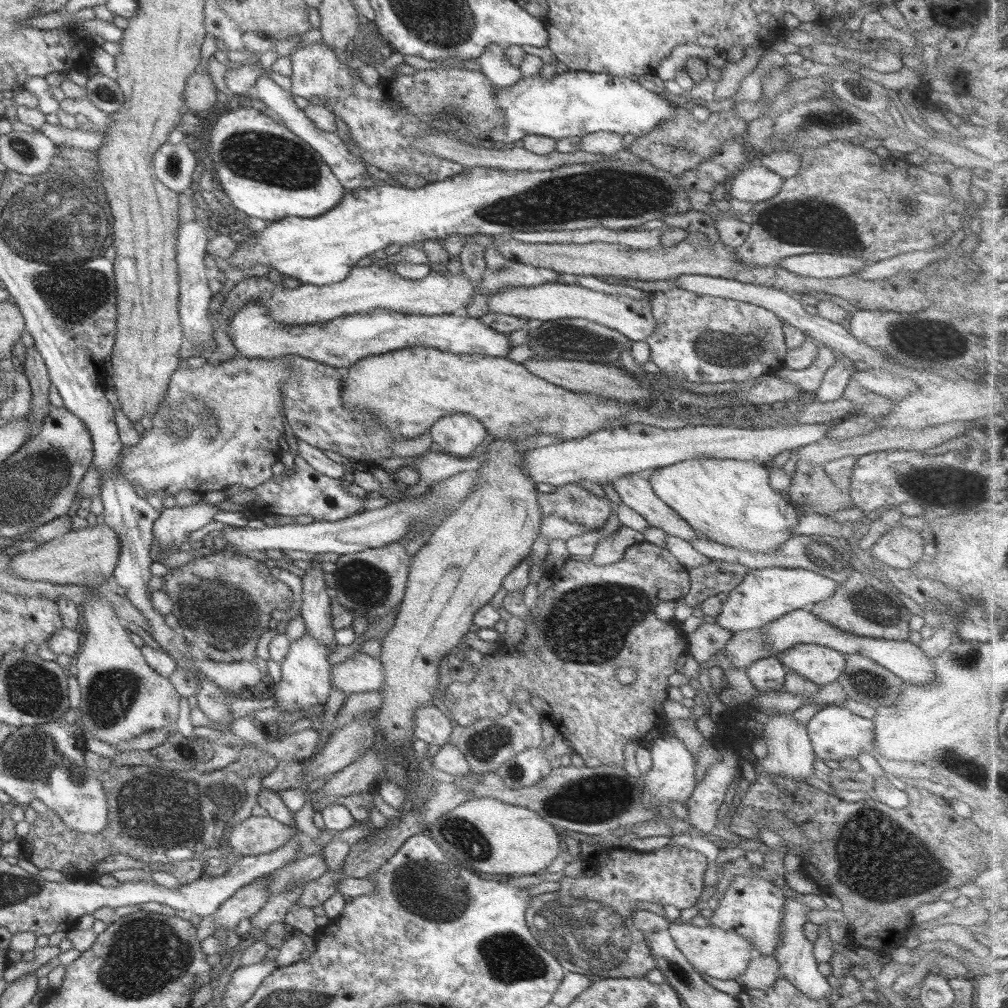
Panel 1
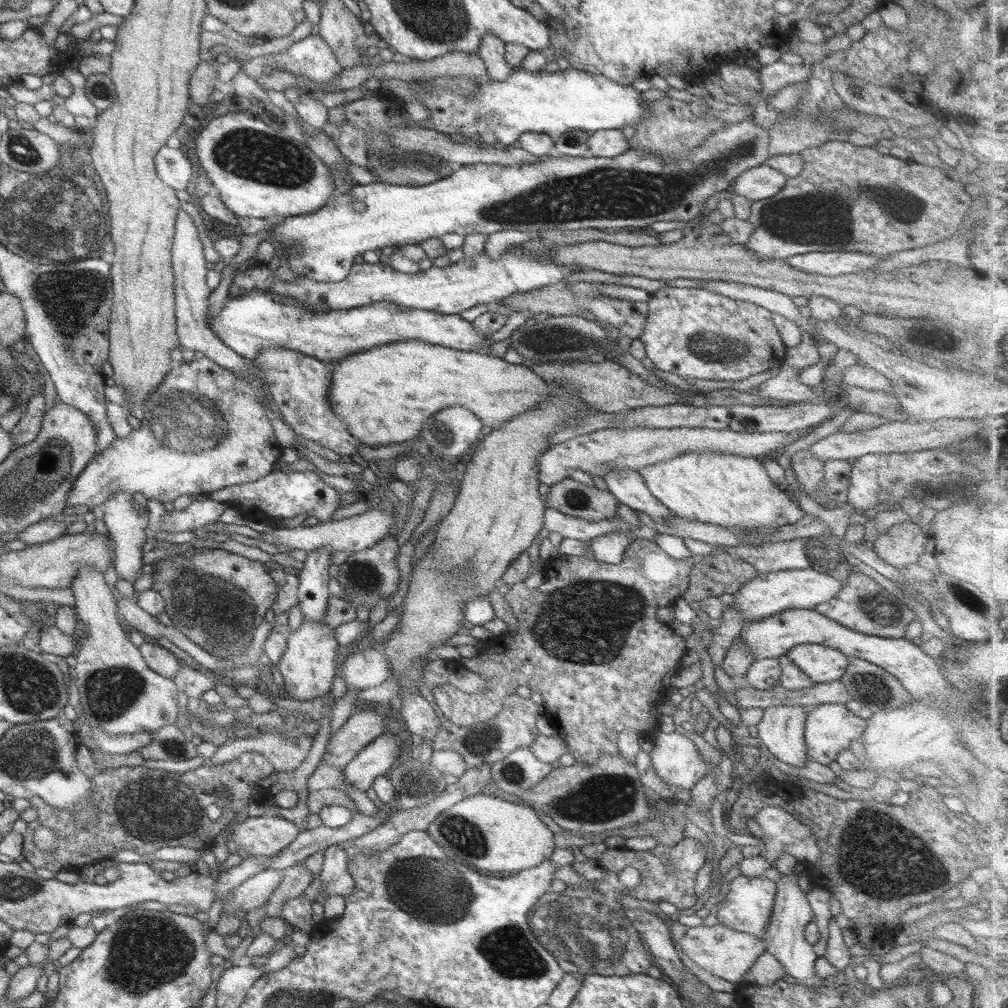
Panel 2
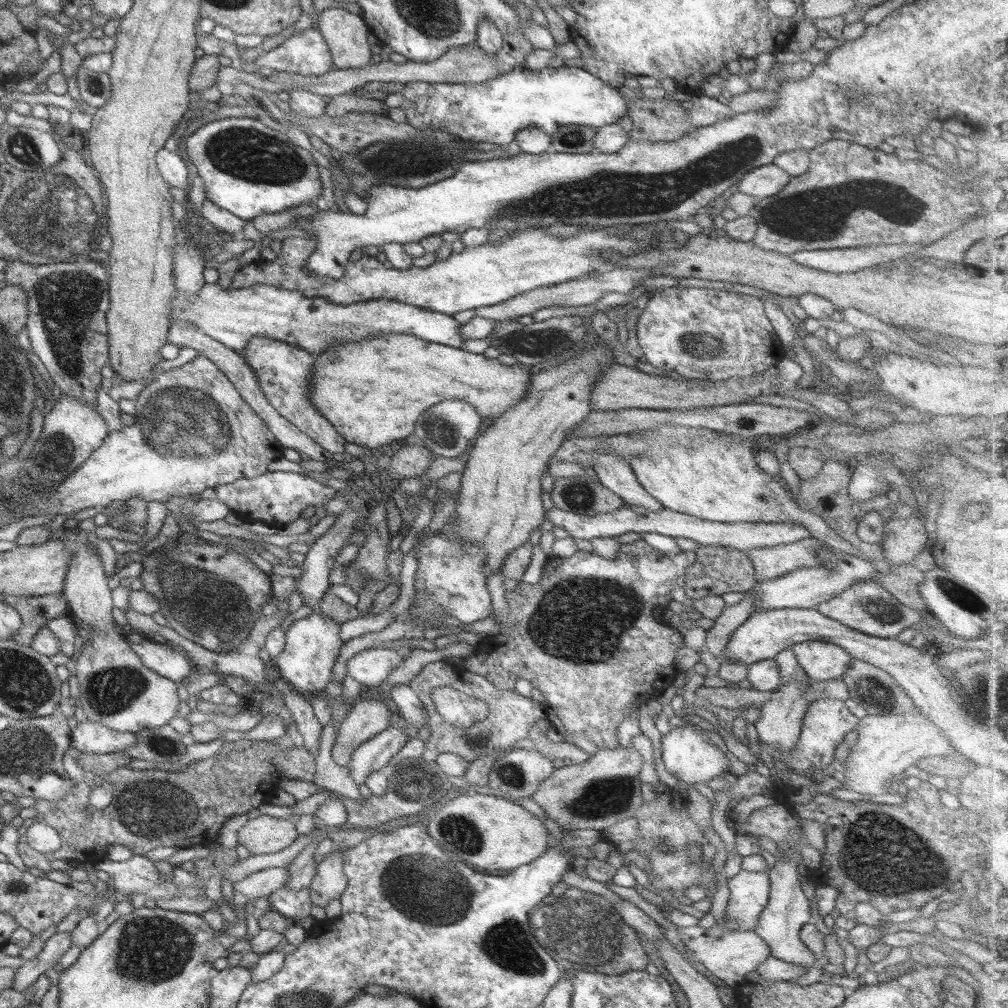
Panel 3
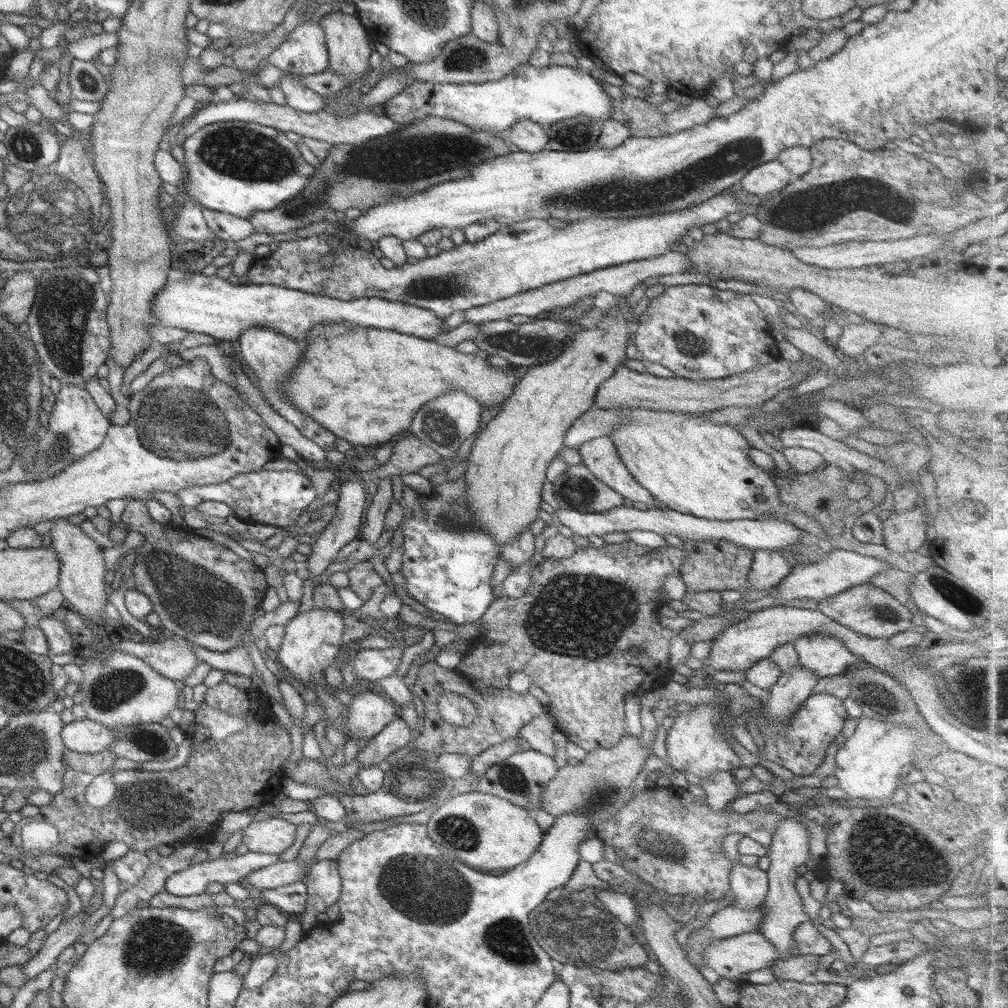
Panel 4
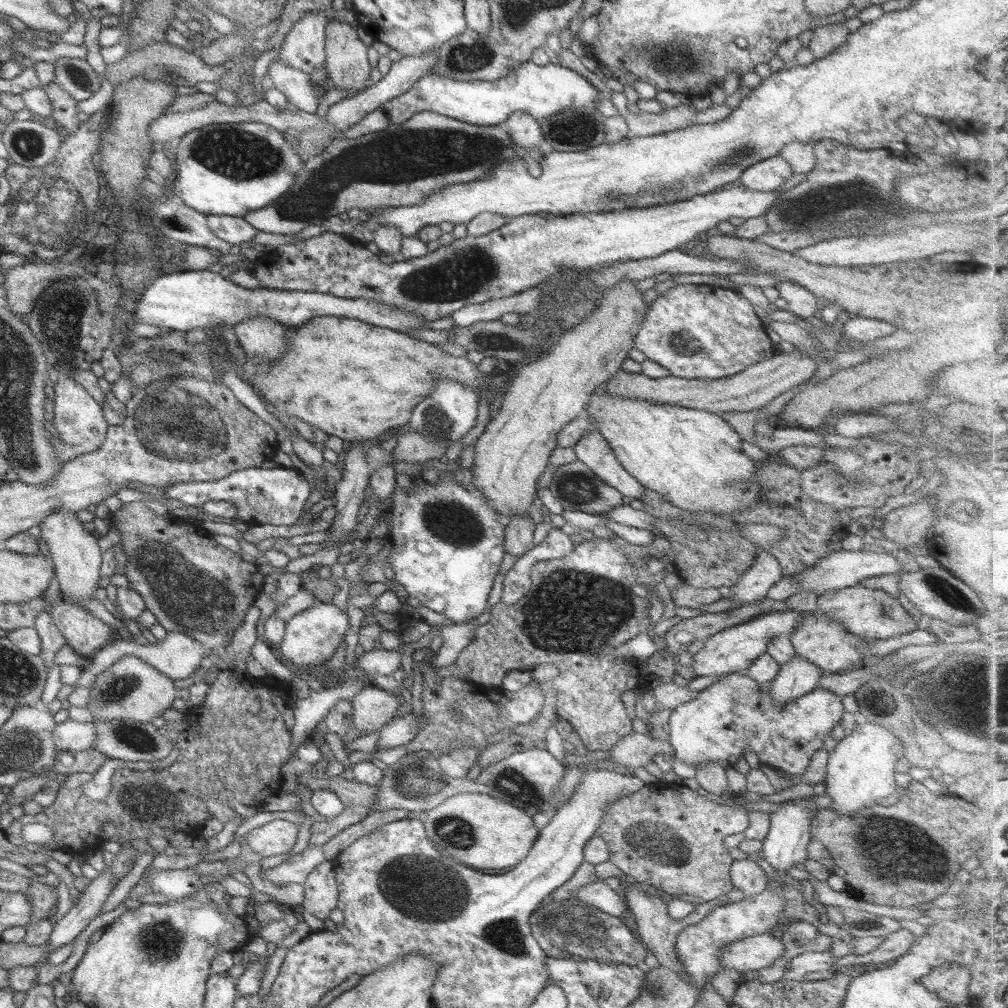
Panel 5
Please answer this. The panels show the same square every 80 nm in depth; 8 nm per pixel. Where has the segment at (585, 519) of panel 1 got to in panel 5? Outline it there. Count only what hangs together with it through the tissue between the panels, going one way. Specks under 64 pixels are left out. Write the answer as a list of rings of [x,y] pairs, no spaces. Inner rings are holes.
[[[577,460],[553,469],[547,488],[559,500],[563,511],[601,515],[623,502],[617,490],[597,479]]]

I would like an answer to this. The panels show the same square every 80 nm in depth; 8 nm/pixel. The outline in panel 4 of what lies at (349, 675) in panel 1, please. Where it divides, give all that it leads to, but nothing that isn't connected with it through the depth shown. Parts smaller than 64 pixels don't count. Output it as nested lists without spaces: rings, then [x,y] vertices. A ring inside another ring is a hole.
[[[403,646],[385,649],[361,649],[353,655],[350,662],[354,675],[361,680],[375,684],[378,680],[391,676],[401,658]]]

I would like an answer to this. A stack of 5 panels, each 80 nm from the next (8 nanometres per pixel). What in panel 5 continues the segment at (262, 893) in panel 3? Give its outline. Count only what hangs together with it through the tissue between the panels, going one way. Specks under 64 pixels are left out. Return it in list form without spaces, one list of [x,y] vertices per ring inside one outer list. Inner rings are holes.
[[[307,846],[303,852],[290,856],[282,864],[267,870],[261,869],[261,877],[277,887],[291,883],[303,884],[307,874],[323,860],[325,858],[321,853],[321,847]]]

